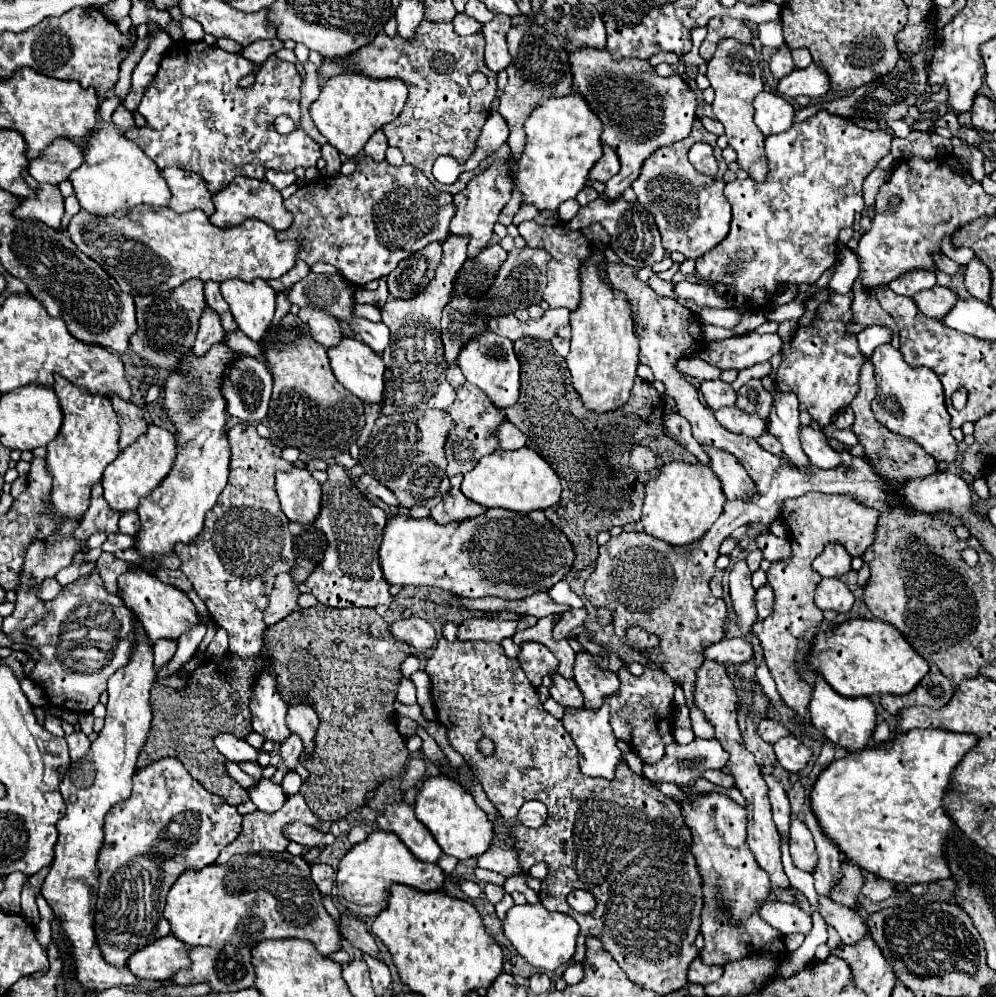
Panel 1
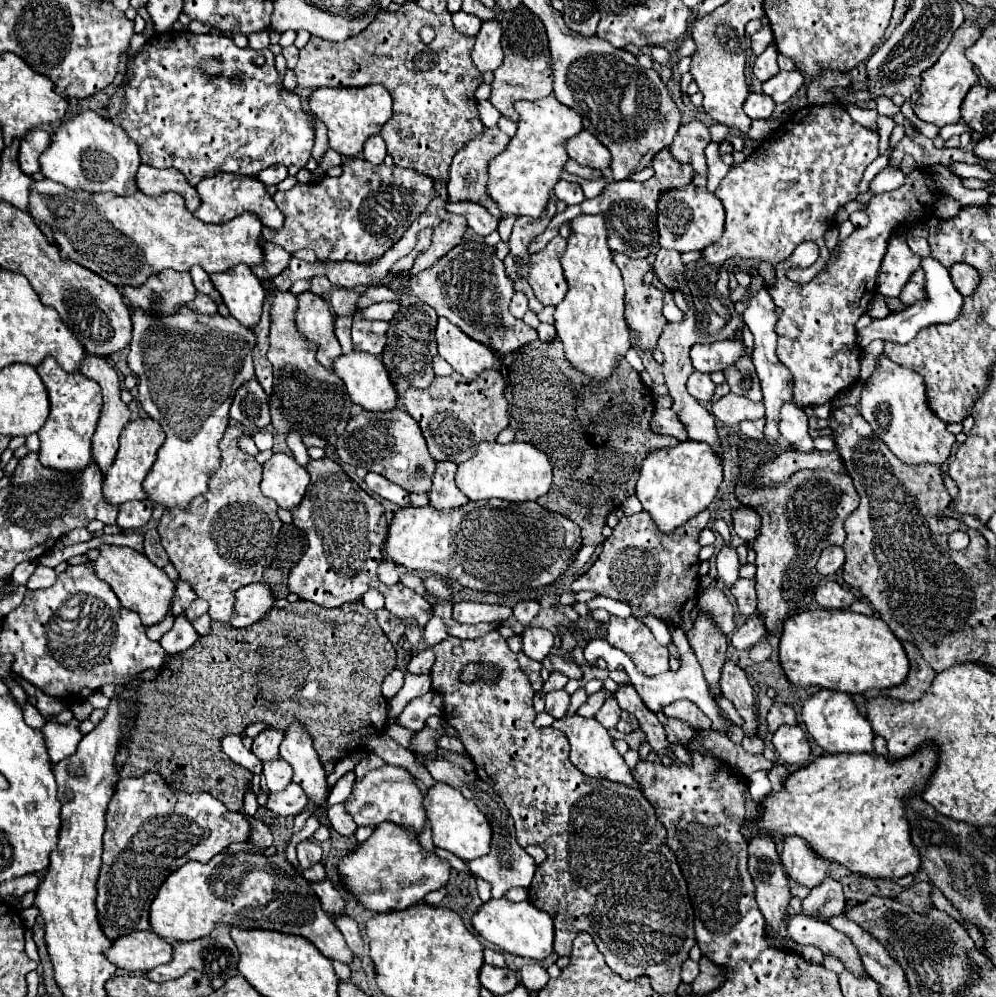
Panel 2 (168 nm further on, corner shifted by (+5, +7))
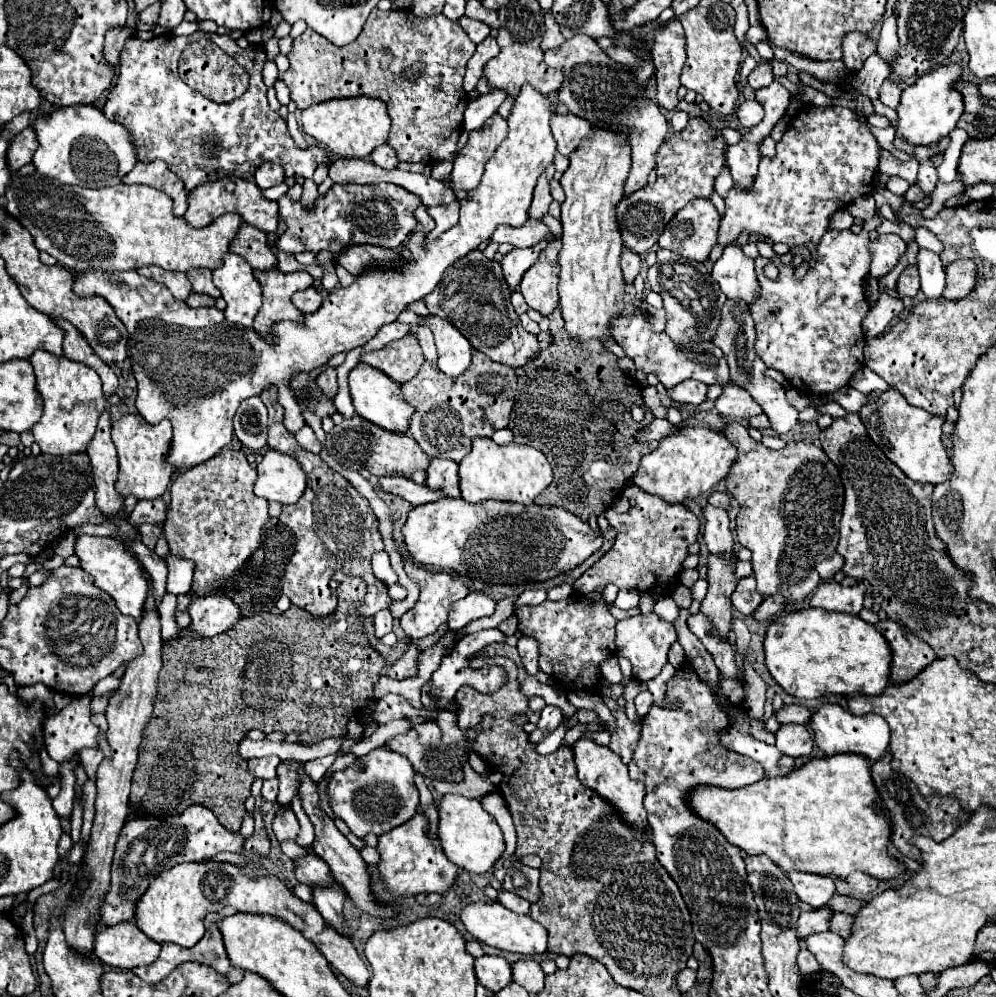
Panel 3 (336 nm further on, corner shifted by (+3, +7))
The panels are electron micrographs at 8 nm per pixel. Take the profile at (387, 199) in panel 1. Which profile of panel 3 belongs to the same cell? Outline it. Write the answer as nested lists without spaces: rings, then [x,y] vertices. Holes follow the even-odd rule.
[[[391,183],[333,185],[325,197],[317,199],[315,209],[311,211],[305,211],[301,203],[293,203],[287,197],[281,197],[277,203],[281,217],[287,225],[287,231],[277,241],[279,249],[287,253],[319,253],[323,249],[329,249],[335,255],[353,243],[369,243],[387,249],[397,249],[405,241],[405,237],[415,229],[413,211],[417,209],[417,205],[421,205],[419,197]]]

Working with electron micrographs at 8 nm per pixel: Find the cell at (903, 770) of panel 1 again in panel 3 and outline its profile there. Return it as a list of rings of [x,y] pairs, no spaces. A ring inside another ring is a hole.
[[[833,755],[823,759],[811,759],[803,767],[789,775],[765,777],[753,785],[741,789],[719,789],[699,785],[687,795],[691,813],[711,823],[723,833],[723,837],[745,851],[747,855],[767,855],[783,873],[803,871],[825,877],[847,879],[853,871],[863,871],[875,879],[891,879],[905,871],[905,867],[887,855],[889,821],[885,813],[875,813],[873,803],[879,801],[871,781],[871,765],[859,755]]]

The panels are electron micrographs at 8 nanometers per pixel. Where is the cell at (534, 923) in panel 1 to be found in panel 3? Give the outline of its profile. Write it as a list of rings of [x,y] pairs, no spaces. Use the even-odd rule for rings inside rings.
[[[477,901],[477,903],[465,905],[459,919],[465,925],[467,933],[471,933],[477,941],[489,947],[497,947],[501,951],[511,951],[521,955],[539,955],[547,951],[547,931],[529,915],[517,915],[505,909],[499,901],[493,901],[493,903]]]

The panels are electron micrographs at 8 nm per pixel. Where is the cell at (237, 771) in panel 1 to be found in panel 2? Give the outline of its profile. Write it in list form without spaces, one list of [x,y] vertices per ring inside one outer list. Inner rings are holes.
[[[249,783],[247,785],[247,795],[245,795],[245,805],[243,805],[243,811],[249,813],[249,815],[255,815],[259,803],[257,803],[257,795],[253,793],[253,785]]]

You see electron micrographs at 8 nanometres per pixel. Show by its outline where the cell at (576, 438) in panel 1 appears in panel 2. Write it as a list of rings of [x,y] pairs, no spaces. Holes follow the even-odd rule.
[[[537,339],[513,353],[507,353],[503,359],[501,375],[505,379],[505,399],[509,403],[509,429],[513,429],[515,441],[525,441],[545,451],[553,465],[555,481],[549,493],[539,497],[537,503],[577,523],[581,529],[583,545],[599,547],[605,541],[601,529],[607,521],[607,515],[613,509],[619,509],[627,497],[635,495],[641,461],[659,447],[673,447],[679,443],[675,437],[651,431],[649,421],[655,409],[655,401],[649,387],[625,359],[619,361],[617,373],[613,373],[605,385],[593,385],[593,381],[571,369],[571,365],[565,361],[563,345],[559,339],[551,343]]]

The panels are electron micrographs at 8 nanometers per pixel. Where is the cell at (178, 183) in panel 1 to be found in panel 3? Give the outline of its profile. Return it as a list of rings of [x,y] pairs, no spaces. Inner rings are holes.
[[[153,161],[153,163],[141,163],[137,165],[123,177],[123,183],[127,185],[149,185],[157,191],[163,191],[173,199],[173,215],[183,217],[187,211],[187,191],[183,187],[183,181],[169,171],[169,167],[163,161]]]

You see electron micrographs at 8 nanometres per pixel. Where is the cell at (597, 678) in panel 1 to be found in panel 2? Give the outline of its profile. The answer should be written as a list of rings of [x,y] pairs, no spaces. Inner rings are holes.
[[[551,672],[549,679],[543,685],[542,691],[547,694],[549,691],[563,689],[568,680],[562,673]]]

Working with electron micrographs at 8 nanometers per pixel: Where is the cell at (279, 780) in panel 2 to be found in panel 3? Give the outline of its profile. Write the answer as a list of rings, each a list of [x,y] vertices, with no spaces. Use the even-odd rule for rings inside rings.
[[[277,779],[265,781],[263,787],[261,787],[261,797],[263,797],[263,801],[275,801],[275,799],[277,799],[277,787],[279,787],[279,781],[277,781]]]

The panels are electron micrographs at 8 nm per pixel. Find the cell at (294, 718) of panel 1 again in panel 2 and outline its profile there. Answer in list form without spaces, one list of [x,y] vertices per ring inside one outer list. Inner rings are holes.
[[[293,721],[285,729],[281,757],[293,765],[293,781],[303,785],[309,801],[315,805],[315,809],[321,809],[329,795],[329,787],[325,781],[323,765],[319,763],[319,755],[313,749],[313,739],[301,721]]]

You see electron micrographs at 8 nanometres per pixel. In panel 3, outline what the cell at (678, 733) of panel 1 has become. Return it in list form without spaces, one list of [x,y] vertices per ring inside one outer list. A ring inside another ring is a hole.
[[[647,689],[641,691],[641,693],[635,697],[635,709],[637,709],[637,717],[639,717],[639,719],[643,719],[643,717],[649,713],[651,703],[653,703],[653,697],[651,697],[651,693],[649,693]]]

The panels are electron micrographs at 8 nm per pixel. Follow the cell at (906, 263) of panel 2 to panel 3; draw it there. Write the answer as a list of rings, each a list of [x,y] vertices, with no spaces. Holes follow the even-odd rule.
[[[879,235],[875,241],[869,243],[869,253],[869,275],[881,279],[897,265],[901,255],[905,253],[905,241],[899,235]]]

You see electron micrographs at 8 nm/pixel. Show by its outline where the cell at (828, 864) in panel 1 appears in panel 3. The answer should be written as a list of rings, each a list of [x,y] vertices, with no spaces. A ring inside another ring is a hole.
[[[827,907],[801,913],[799,923],[797,923],[797,937],[799,937],[799,941],[803,943],[809,935],[827,931],[827,919],[829,917],[831,917],[831,911]]]

